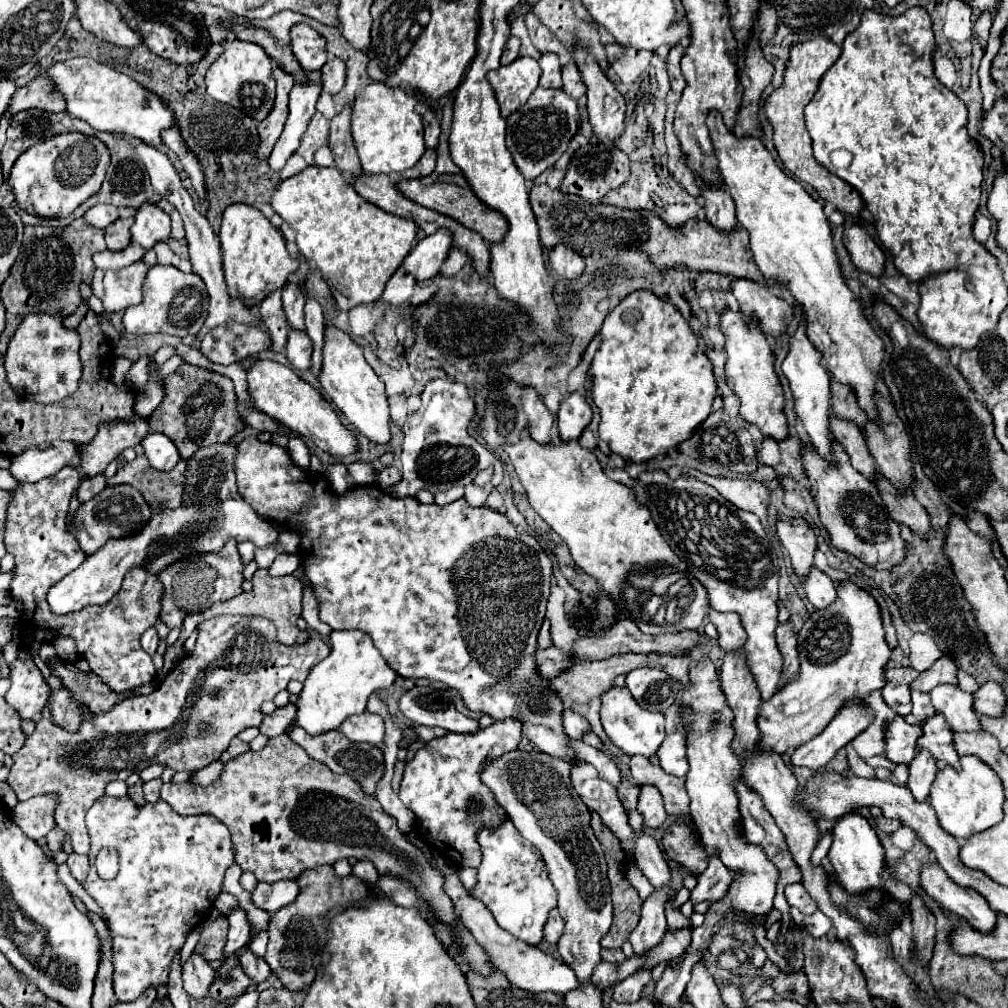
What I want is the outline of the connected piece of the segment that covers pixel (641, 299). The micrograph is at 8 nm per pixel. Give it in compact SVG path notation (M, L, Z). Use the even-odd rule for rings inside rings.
M649 290L631 292L605 318L601 346L595 352L589 372L593 378L593 402L601 412L599 438L609 444L611 452L631 462L645 462L659 454L667 454L671 448L687 440L711 414L717 390L711 362L687 320L673 304L657 298Z

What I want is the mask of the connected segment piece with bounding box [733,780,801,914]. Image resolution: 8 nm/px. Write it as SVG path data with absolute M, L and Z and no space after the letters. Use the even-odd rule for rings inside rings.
M737 780L737 782L733 784L733 788L735 788L735 794L739 796L739 812L741 812L741 816L743 816L743 828L745 828L743 836L745 836L745 840L747 840L749 844L755 844L755 846L763 848L765 856L767 856L767 858L769 858L769 860L777 866L777 870L779 870L777 896L775 896L775 908L777 908L777 910L781 910L783 914L787 914L789 904L787 904L787 900L785 900L783 888L785 888L787 884L801 882L799 866L797 866L797 864L795 864L795 860L791 858L791 852L789 852L789 848L787 848L787 842L783 840L783 832L781 832L781 828L775 824L773 816L771 816L771 814L763 808L763 800L761 800L761 796L759 796L759 794L755 794L755 790L753 790L753 788L749 788L743 780Z

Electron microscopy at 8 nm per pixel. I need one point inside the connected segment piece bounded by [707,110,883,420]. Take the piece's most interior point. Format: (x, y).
(790, 238)

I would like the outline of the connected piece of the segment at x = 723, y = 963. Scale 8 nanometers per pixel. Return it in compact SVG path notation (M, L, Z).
M727 950L727 952L721 952L721 954L717 956L717 966L725 968L725 970L729 970L729 972L735 972L741 964L739 964L739 960L735 958L735 954L733 954L731 950Z

